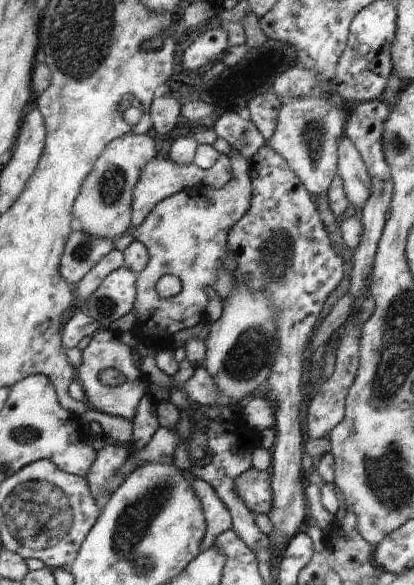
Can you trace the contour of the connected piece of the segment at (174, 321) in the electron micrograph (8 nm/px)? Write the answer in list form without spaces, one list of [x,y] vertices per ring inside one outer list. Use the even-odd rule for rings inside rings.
[[[234,148],[231,155],[231,180],[224,187],[218,190],[203,185],[187,187],[177,194],[158,202],[138,227],[130,227],[128,231],[136,240],[141,241],[146,246],[149,253],[147,266],[142,271],[135,272],[137,296],[133,309],[136,309],[137,318],[131,331],[138,340],[142,339],[146,344],[156,345],[159,349],[175,350],[177,344],[172,339],[172,335],[176,331],[194,327],[202,319],[207,318],[205,308],[208,303],[208,295],[204,292],[204,287],[213,287],[220,295],[222,302],[227,300],[230,294],[233,294],[234,271],[226,271],[220,265],[220,261],[224,259],[227,252],[229,229],[239,219],[242,219],[242,216],[250,207],[252,188],[249,160],[240,155],[239,151],[236,151]],[[166,273],[176,275],[182,283],[182,290],[177,295],[169,298],[160,297],[158,292],[156,292],[156,282]]]

